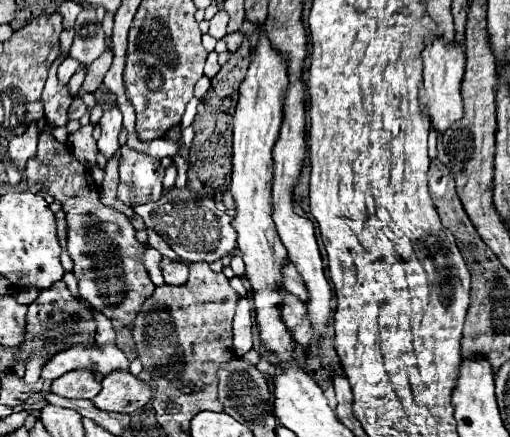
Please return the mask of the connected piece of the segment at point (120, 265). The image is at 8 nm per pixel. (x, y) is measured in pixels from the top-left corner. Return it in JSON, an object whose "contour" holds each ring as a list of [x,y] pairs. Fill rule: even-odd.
{"contour":[[[48,133],[40,135],[38,157],[28,161],[25,173],[28,181],[34,179],[42,183],[46,193],[64,203],[68,219],[68,253],[74,261],[74,275],[82,299],[106,317],[132,325],[142,303],[156,289],[140,263],[146,245],[136,241],[132,223],[122,213],[112,211],[100,201],[90,169],[72,155],[68,145],[56,143]]]}

